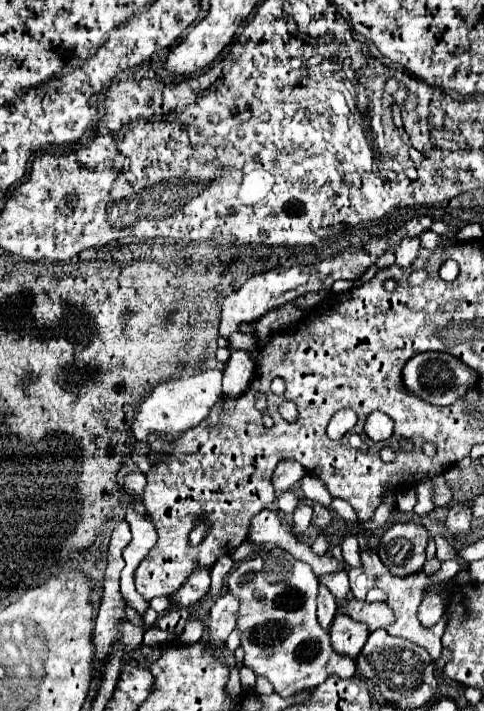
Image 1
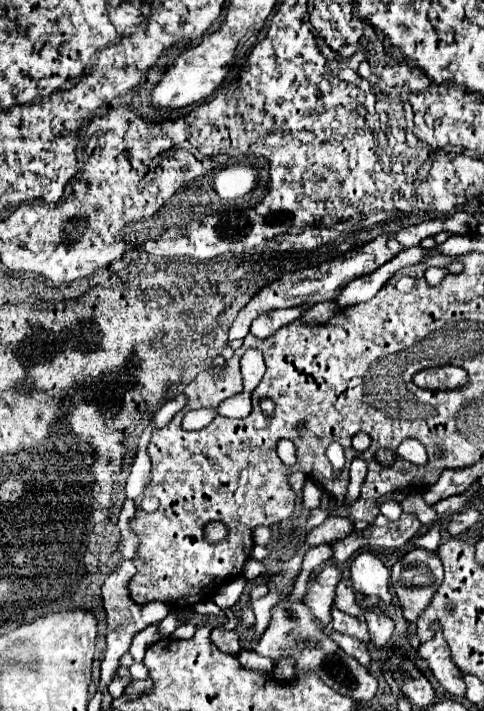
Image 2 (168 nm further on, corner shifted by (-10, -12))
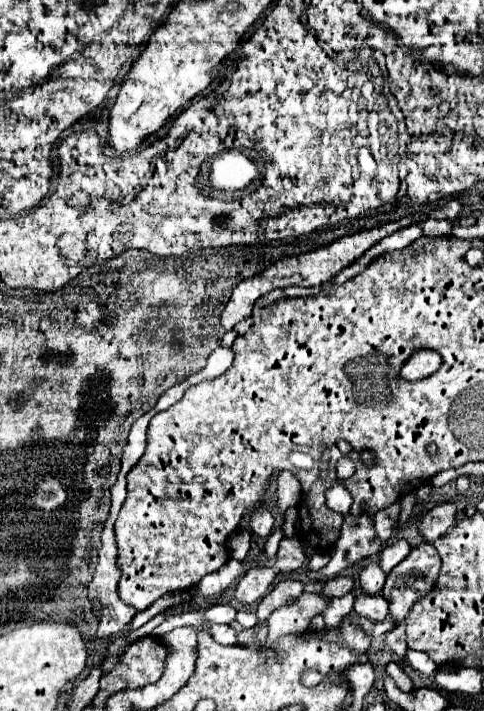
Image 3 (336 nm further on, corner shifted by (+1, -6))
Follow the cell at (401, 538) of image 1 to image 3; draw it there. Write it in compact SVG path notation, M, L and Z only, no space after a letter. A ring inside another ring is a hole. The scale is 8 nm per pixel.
M425 542L425 544L415 546L407 554L407 558L401 560L387 574L387 580L385 580L385 586L383 586L383 598L389 602L389 614L395 622L395 628L387 632L385 642L399 658L405 658L405 650L407 650L407 644L405 644L405 616L409 614L409 610L413 608L413 604L417 600L421 600L425 594L429 594L429 590L433 590L433 586L437 584L437 578L439 578L439 568L441 568L441 560L439 560L439 554L437 554L435 546L431 542Z

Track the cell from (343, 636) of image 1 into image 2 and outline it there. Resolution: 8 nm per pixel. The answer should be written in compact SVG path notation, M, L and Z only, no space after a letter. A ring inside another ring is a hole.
M368 610L368 632L372 636L372 644L384 646L394 632L394 620L390 620L384 612L376 614Z

